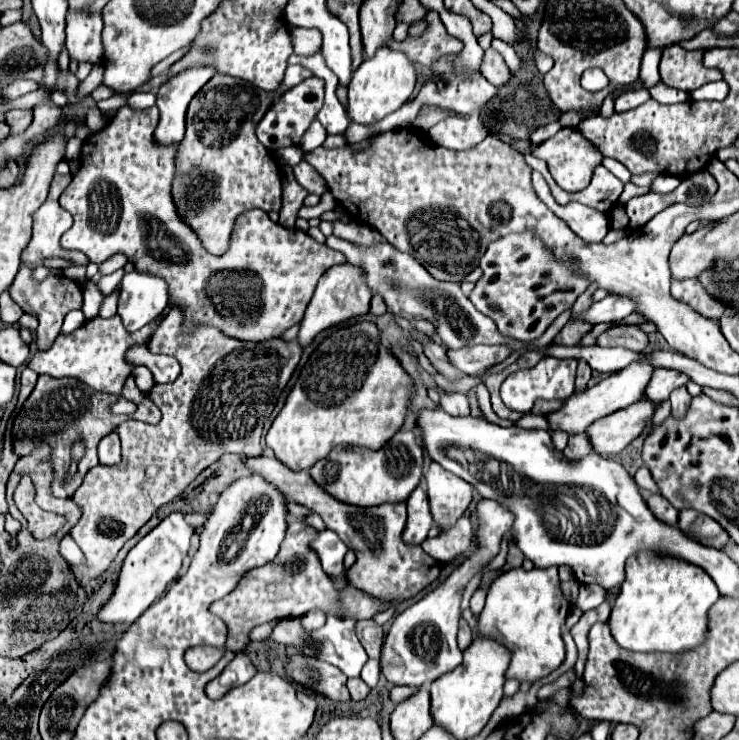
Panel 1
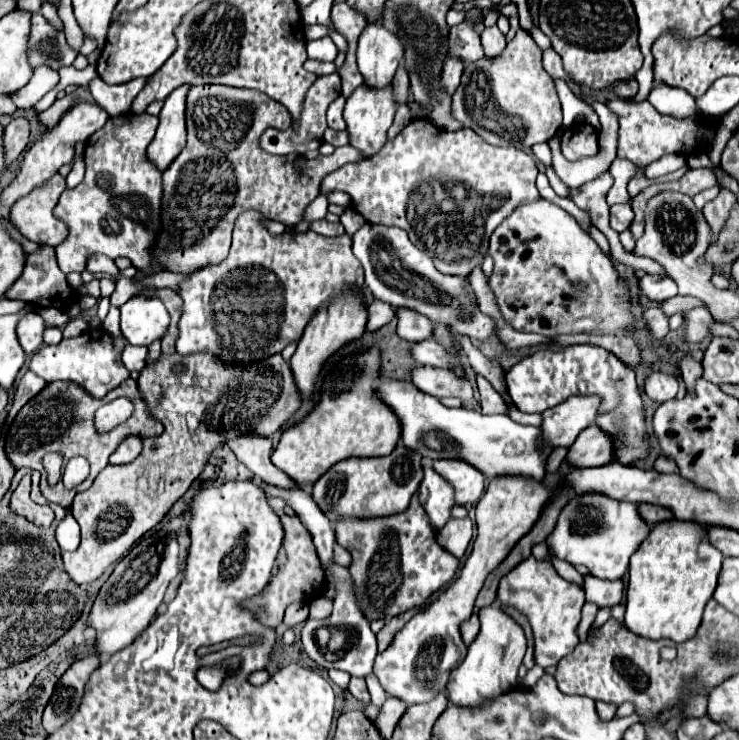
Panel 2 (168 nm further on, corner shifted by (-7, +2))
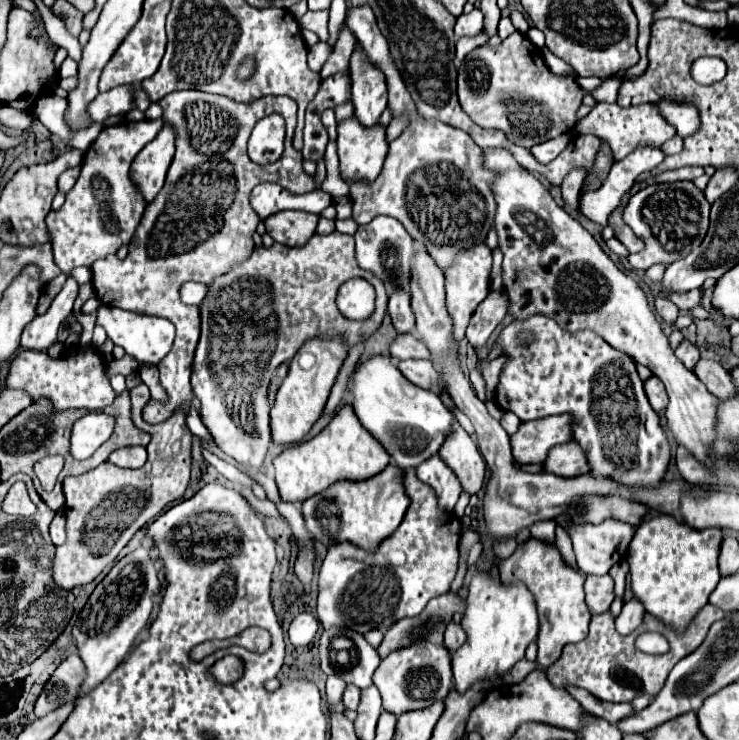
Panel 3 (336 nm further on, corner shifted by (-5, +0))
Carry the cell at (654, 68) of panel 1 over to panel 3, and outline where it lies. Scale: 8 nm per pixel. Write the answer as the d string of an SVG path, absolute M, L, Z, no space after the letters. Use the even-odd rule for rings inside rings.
M664 99L658 103L658 107L662 109L662 115L670 119L670 123L674 123L680 137L686 137L686 135L692 135L692 131L698 131L700 127L698 111L690 103L674 103L670 99Z

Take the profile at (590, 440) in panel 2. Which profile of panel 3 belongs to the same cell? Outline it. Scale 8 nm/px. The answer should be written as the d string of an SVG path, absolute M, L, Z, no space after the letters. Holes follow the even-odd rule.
M570 441L558 447L552 447L552 451L546 455L542 463L542 471L558 477L578 477L588 473L590 465L584 451L578 447L578 443Z

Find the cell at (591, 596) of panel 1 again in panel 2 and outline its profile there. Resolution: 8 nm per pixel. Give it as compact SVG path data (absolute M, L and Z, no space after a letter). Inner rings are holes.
M592 575L584 577L584 591L586 591L586 601L594 603L598 607L612 607L622 601L622 591L624 585L620 579L616 581L604 581Z

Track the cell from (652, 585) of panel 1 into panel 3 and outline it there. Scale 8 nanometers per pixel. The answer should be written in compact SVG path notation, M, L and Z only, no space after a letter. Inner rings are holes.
M656 515L644 519L628 547L628 563L632 577L632 591L648 613L662 619L674 631L682 633L690 619L708 603L710 593L720 581L718 553L722 531L716 527L692 529L678 523L670 515Z

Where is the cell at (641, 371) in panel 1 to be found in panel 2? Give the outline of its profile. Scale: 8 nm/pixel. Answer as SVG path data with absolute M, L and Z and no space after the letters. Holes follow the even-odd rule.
M596 395L568 397L560 405L542 413L542 433L552 441L552 447L570 447L578 433L592 425L598 417L602 399Z

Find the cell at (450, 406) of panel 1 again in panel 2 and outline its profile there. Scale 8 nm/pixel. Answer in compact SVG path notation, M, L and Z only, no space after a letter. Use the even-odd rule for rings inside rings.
M416 367L412 371L412 383L432 395L432 397L456 397L460 399L464 405L472 403L474 399L474 391L470 381L460 379L456 373L446 371L446 369L434 369L434 367Z

